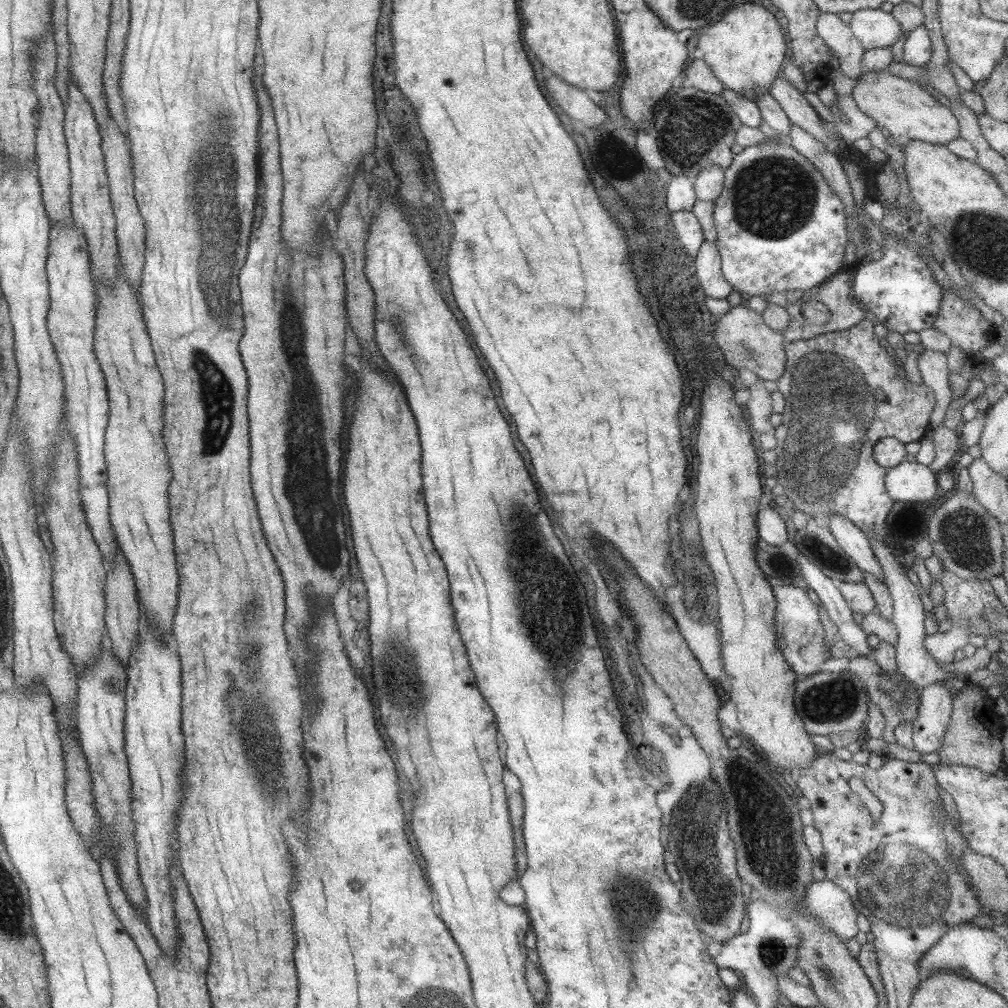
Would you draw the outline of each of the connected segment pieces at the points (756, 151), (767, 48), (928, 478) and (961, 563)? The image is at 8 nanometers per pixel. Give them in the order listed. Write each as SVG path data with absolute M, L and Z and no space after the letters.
M767 139L734 154L729 166L723 169L723 190L713 202L712 221L721 274L733 291L749 296L785 290L805 291L819 286L841 268L843 250L849 243L844 202L807 158L787 142Z
M739 4L727 12L721 24L713 24L698 35L703 62L722 82L724 88L738 92L751 99L767 93L774 78L780 74L785 58L785 38L775 16L759 4Z
M904 462L888 470L884 487L894 501L931 500L937 492L936 474L917 462Z
M957 490L933 512L927 525L927 539L944 570L963 580L989 579L999 576L1002 571L1004 530L1001 523L977 502L972 492Z

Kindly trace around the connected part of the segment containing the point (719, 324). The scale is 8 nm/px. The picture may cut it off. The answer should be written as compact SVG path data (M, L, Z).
M746 305L730 307L716 319L715 325L715 342L727 364L735 369L747 368L763 381L776 381L781 376L786 363L785 340L782 333L775 332L764 323L760 313Z

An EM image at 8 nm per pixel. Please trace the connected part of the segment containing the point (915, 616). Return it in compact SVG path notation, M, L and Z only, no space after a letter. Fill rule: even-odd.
M868 538L874 559L879 563L884 576L884 585L892 600L892 617L890 621L898 632L895 649L896 672L903 676L907 683L913 685L913 689L921 691L927 685L942 682L947 678L947 673L939 668L936 660L923 648L925 631L923 627L923 605L919 599L919 590L907 579L906 569L899 564L897 558L891 554L889 546L883 540Z

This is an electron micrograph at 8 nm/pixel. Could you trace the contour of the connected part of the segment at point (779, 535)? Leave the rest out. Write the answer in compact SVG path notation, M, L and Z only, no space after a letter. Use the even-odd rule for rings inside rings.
M773 501L768 506L759 507L756 512L758 538L770 546L781 546L787 541L787 530L779 510L775 510Z

